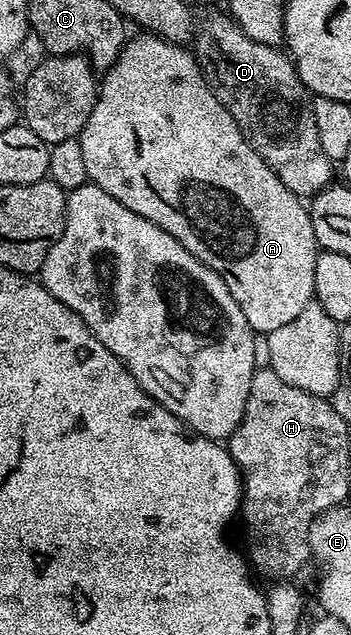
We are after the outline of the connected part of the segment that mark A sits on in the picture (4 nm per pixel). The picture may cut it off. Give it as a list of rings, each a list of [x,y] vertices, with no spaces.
[[[145,31],[140,35],[142,37],[130,36],[117,60],[108,66],[109,74],[100,82],[97,102],[81,132],[79,140],[83,147],[83,163],[87,166],[89,181],[107,191],[111,199],[119,199],[119,203],[123,203],[127,211],[135,211],[135,215],[143,215],[143,219],[155,223],[155,227],[163,227],[163,231],[183,243],[183,247],[187,247],[187,251],[191,251],[195,259],[214,269],[223,279],[223,283],[227,283],[227,291],[231,291],[235,303],[239,303],[254,334],[268,335],[271,331],[279,331],[279,327],[291,323],[291,319],[296,319],[299,311],[303,311],[303,307],[307,307],[314,300],[315,263],[319,246],[306,202],[296,197],[285,186],[283,179],[279,179],[279,175],[275,175],[268,163],[253,150],[227,107],[223,107],[221,100],[213,94],[196,56],[186,46],[172,45],[162,37],[154,37],[152,32]]]

